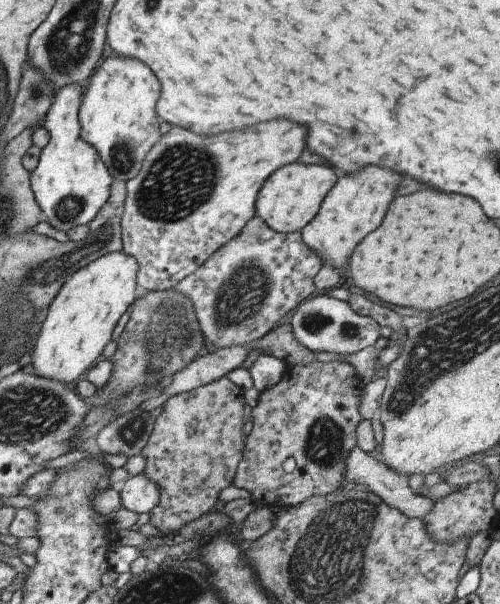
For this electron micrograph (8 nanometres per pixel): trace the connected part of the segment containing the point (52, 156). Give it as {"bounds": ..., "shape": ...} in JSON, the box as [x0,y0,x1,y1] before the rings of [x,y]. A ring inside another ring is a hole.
{"bounds":[30,83,115,231],"shape":[[[76,83],[63,86],[54,97],[41,125],[50,133],[47,145],[42,149],[37,168],[30,173],[30,184],[38,206],[43,213],[43,221],[51,224],[51,227],[61,231],[69,231],[72,227],[91,224],[92,219],[100,212],[110,196],[112,183],[115,181],[111,172],[104,164],[103,158],[98,154],[94,145],[88,144],[80,138],[82,129],[78,111],[82,104],[84,87]]]}

